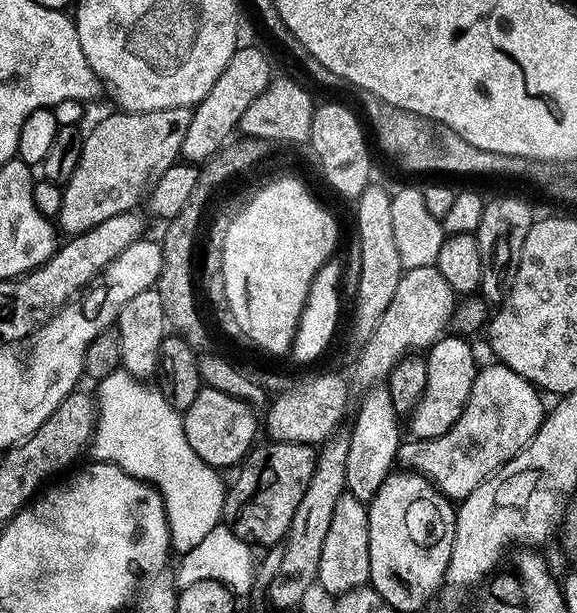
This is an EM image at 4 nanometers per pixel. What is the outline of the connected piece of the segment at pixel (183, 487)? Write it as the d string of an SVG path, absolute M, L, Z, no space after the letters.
M124 368L99 378L98 385L100 393L98 392L96 430L92 432L90 442L90 453L93 453L91 456L97 461L117 465L130 476L153 485L160 492L164 504L171 548L175 552L177 549L177 554L180 555L194 551L194 547L198 547L198 543L202 543L202 539L206 539L206 535L210 535L210 531L221 524L226 496L226 483L224 485L220 479L221 474L198 459L194 447L190 447L190 439L186 439L181 410L175 409L159 388L151 389L147 380L135 377Z

